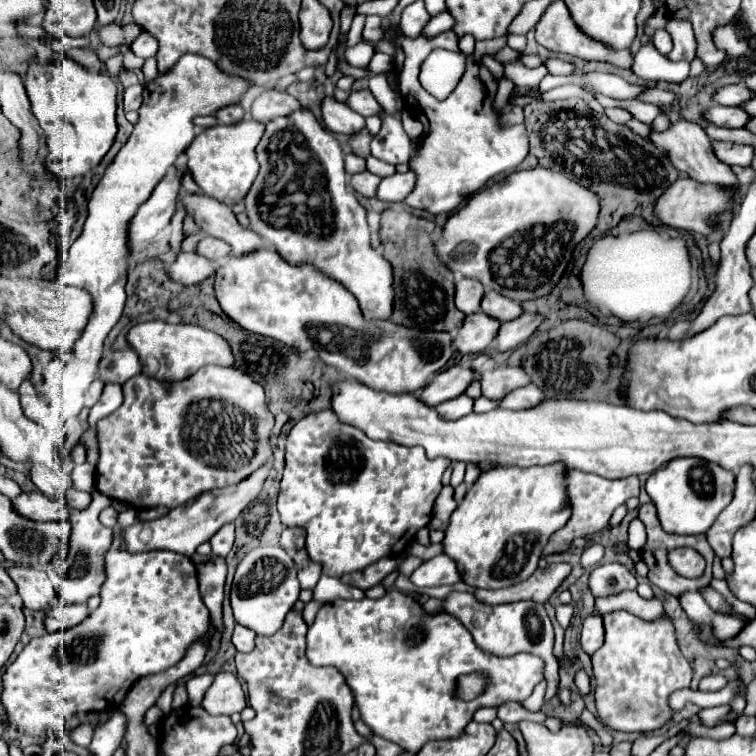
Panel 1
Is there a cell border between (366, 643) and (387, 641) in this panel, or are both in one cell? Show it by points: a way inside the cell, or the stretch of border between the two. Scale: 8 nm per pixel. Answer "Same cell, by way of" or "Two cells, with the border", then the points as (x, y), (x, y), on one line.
Same cell, by way of (378, 649)

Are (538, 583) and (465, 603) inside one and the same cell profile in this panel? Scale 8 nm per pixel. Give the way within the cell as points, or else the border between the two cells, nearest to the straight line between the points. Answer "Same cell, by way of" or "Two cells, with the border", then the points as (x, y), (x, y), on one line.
Two cells, with the border (474, 594), (476, 596), (476, 599), (479, 600), (480, 603), (485, 604), (499, 605), (506, 603), (531, 601), (543, 605)

